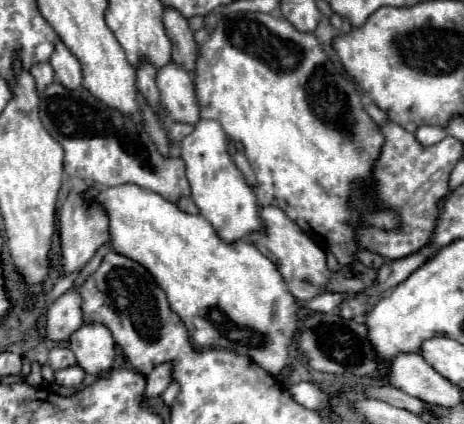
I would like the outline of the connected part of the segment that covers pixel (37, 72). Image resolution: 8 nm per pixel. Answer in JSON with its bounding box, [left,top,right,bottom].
[30,62,54,92]

